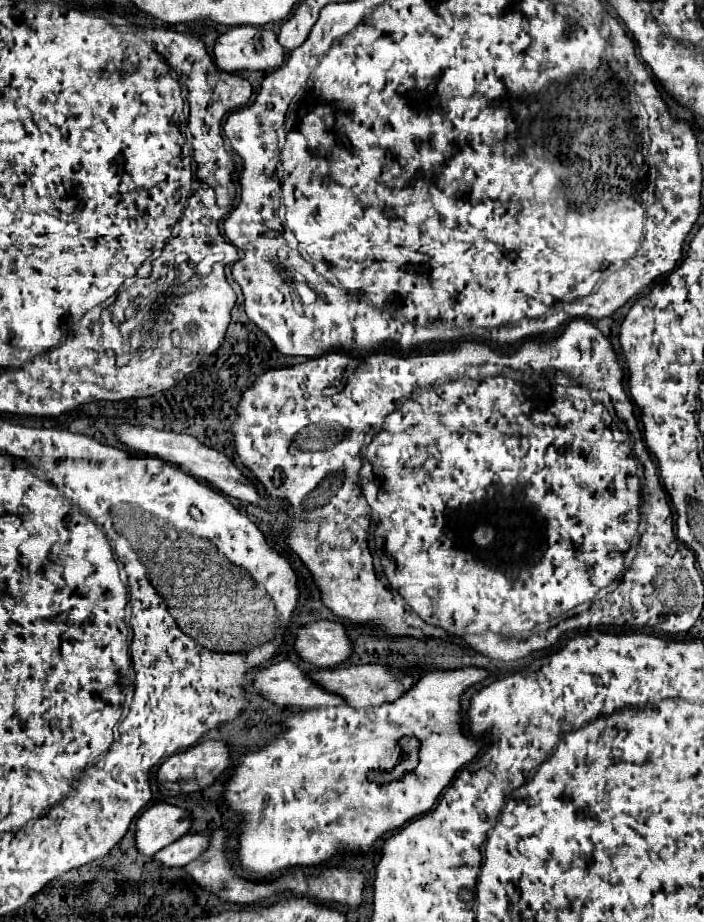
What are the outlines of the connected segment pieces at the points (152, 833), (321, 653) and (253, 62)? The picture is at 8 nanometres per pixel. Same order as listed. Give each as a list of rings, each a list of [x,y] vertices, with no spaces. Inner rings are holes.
[[[156,804],[136,820],[136,848],[144,856],[154,856],[164,846],[176,842],[190,828],[190,818],[176,806]]]
[[[314,620],[298,628],[294,650],[304,662],[316,668],[334,668],[348,660],[352,654],[352,642],[342,624]]]
[[[234,26],[216,40],[214,62],[220,70],[226,70],[230,74],[242,70],[274,70],[284,62],[284,48],[278,44],[272,30],[258,26]]]

